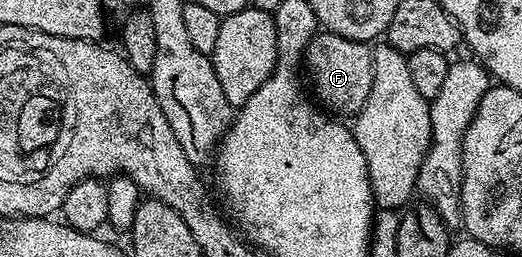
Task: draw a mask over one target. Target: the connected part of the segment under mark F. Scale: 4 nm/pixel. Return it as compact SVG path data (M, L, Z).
M317 33L316 37L308 42L302 66L306 71L307 81L308 78L312 81L311 93L329 111L337 110L332 112L337 115L349 114L349 116L360 113L360 109L364 107L370 96L372 87L372 50L365 43L346 40L346 36L337 34Z

